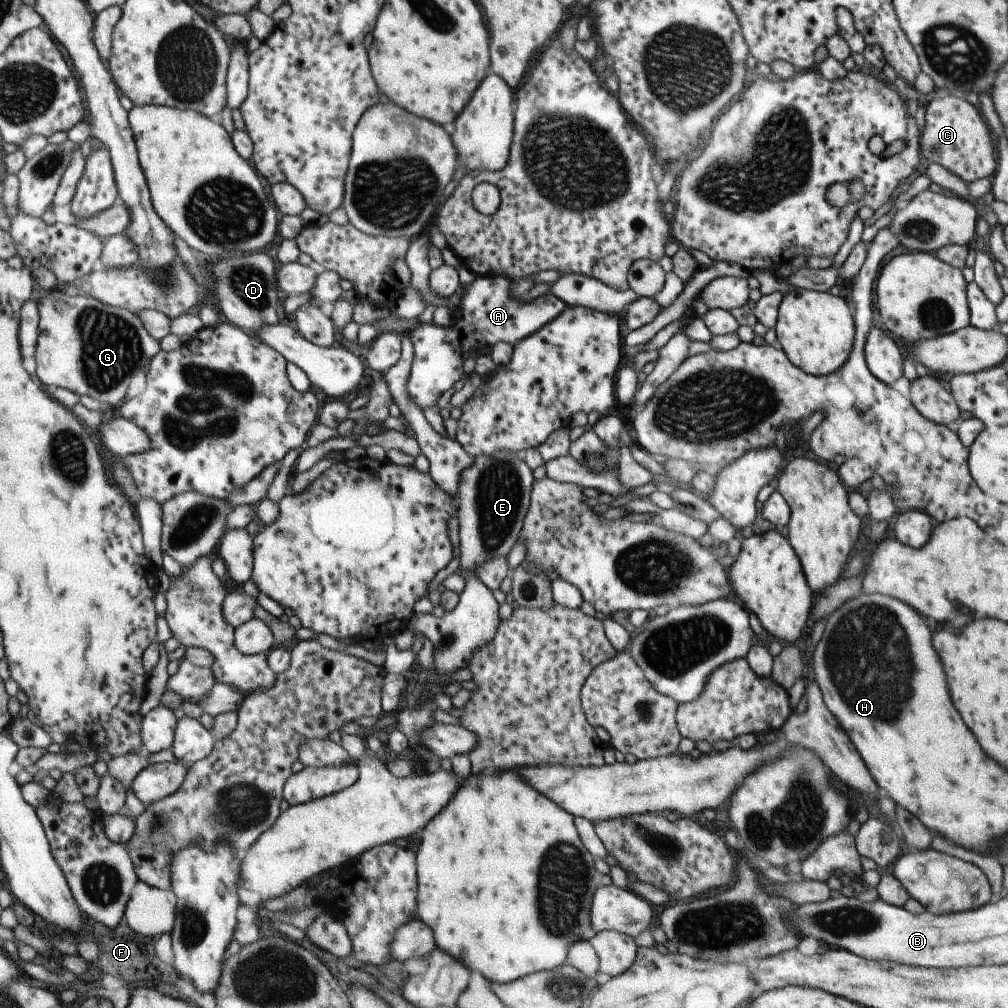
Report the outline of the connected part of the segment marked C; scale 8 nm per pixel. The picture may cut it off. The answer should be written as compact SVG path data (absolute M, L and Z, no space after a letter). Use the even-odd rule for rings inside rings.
M950 93L936 94L926 102L924 128L919 137L921 161L943 166L966 185L979 178L991 179L996 169L997 152L989 132L980 111L964 98Z

